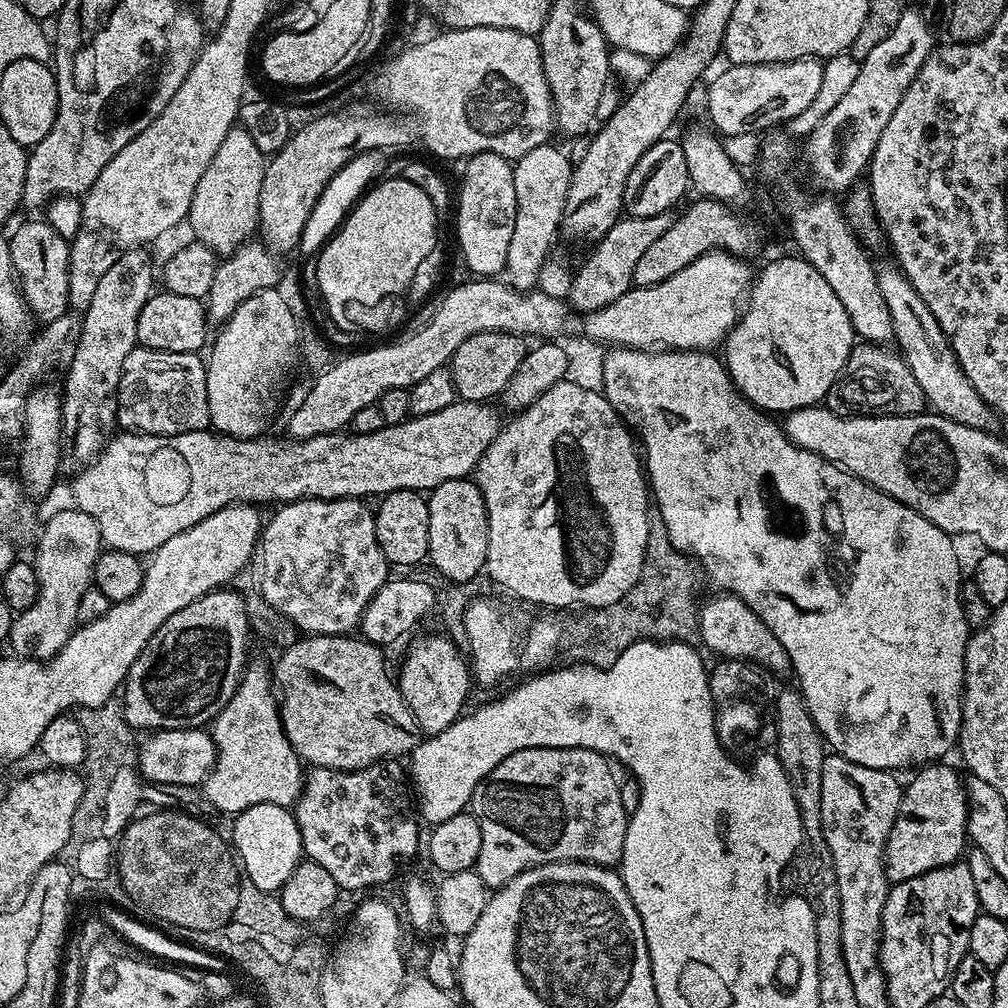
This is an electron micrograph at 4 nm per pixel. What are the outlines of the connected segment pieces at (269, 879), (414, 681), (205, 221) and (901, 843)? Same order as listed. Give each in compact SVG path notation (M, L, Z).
M273 804L250 806L235 813L231 826L230 844L242 865L242 871L258 890L279 893L286 878L294 872L304 856L302 838L298 834L298 824L293 809Z
M424 636L409 646L408 653L404 656L404 665L400 668L400 676L398 672L398 683L402 698L406 706L410 706L410 714L414 714L421 733L430 737L446 730L446 726L450 726L455 720L461 719L466 708L464 703L468 700L468 687L473 687L474 680L470 675L469 661L460 657L459 650L446 637Z
M234 126L226 138L222 138L218 154L210 158L206 174L198 178L186 224L192 227L192 236L211 248L217 257L230 256L253 239L260 222L260 195L265 163L265 153L254 146L254 138L250 138L243 126Z
M933 762L921 767L920 772L903 789L898 818L890 830L890 838L884 847L884 868L889 881L909 880L918 874L926 874L935 868L955 864L965 855L968 838L968 794L965 781L948 762Z

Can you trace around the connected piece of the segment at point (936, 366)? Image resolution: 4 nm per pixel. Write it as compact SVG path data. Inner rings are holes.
M880 264L875 269L878 290L882 292L882 298L886 300L886 310L890 312L892 335L894 344L897 344L895 347L910 366L918 386L922 386L927 407L937 416L945 416L971 428L995 429L997 413L993 412L991 406L980 397L978 390L970 386L970 378L966 378L946 334L942 334L938 318L930 314L930 306L922 302L922 298L899 267L889 264Z

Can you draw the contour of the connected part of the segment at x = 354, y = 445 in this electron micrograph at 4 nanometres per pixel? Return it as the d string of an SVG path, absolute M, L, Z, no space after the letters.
M457 399L456 403L446 406L446 410L438 410L438 414L412 416L400 424L389 424L374 434L357 436L339 431L305 440L239 440L222 436L215 430L177 436L151 436L145 432L120 430L81 472L71 477L72 496L76 499L73 501L75 507L94 518L101 541L108 548L143 557L156 552L162 542L170 542L174 534L190 530L190 526L202 522L202 518L210 518L210 514L231 504L261 506L271 500L383 498L389 492L407 488L412 492L431 490L442 482L471 477L477 462L502 427L502 419L492 406L488 402Z

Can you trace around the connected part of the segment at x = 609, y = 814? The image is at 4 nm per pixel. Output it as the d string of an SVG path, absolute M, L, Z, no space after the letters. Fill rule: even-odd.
M555 746L550 748L523 748L510 754L510 758L498 762L498 766L494 766L494 770L490 770L490 774L486 774L486 778L482 778L482 782L478 782L470 805L470 811L482 830L482 850L478 850L475 872L481 876L486 888L495 890L503 884L508 884L515 876L534 866L553 864L556 860L581 860L587 864L601 864L604 868L619 865L626 842L630 812L627 807L624 809L624 796L620 793L620 784L616 781L616 776L612 773L611 767L613 768L613 765L610 763L609 757L600 752L595 752L589 748L557 748Z

